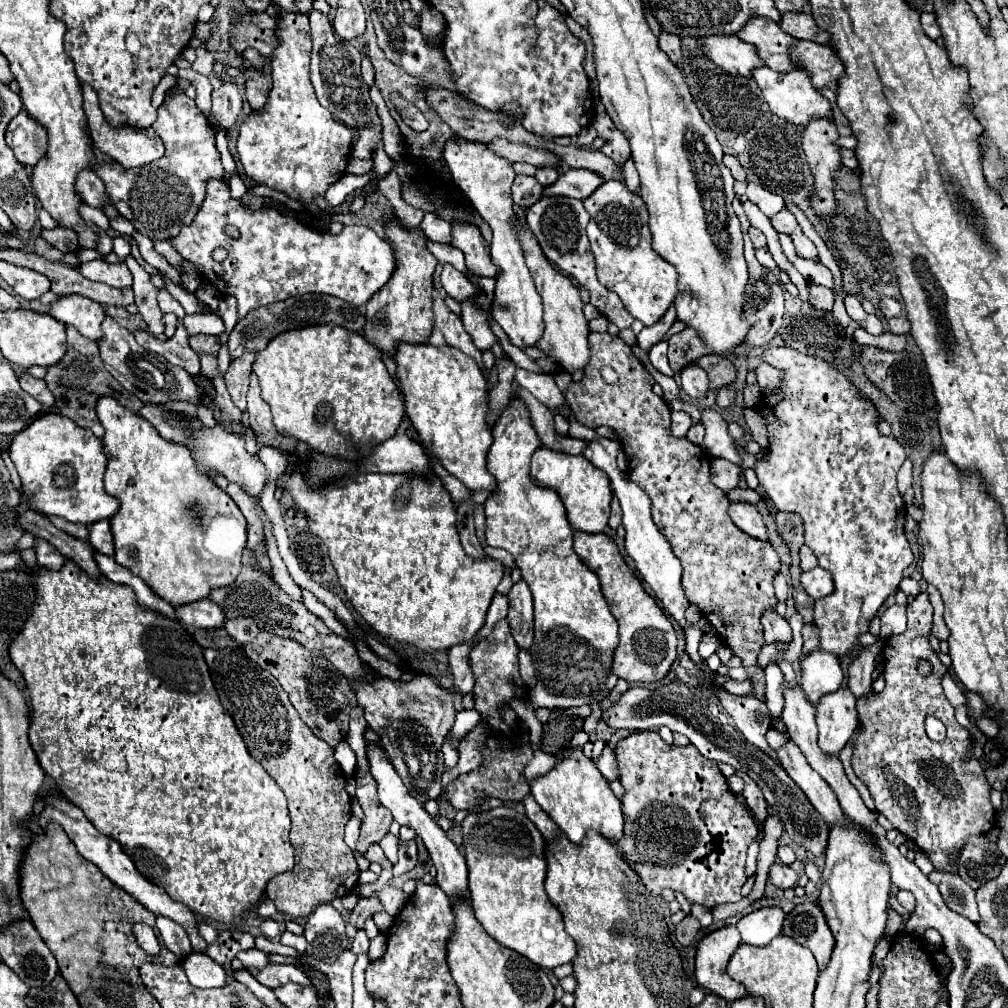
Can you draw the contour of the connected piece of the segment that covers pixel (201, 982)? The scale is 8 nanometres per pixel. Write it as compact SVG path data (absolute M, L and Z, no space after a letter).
M200 952L190 954L184 962L184 968L186 968L188 980L198 988L224 986L230 974L222 964L214 962L208 954L200 954Z

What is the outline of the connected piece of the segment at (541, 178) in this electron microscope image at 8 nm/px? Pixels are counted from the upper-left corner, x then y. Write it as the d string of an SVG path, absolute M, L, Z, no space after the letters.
M552 166L536 168L536 180L538 180L542 186L550 186L556 178L558 178L558 174L554 172L554 168L552 168Z

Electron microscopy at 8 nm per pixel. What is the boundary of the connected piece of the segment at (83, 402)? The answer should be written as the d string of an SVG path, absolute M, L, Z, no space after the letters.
M66 326L66 332L68 332L68 350L66 350L64 358L60 360L60 364L48 366L48 374L46 374L44 380L46 380L50 392L56 398L56 408L60 410L60 414L62 416L68 416L76 424L80 424L80 428L88 428L98 438L102 438L104 436L104 430L100 428L100 422L98 422L96 412L94 412L96 400L100 396L112 396L122 406L130 408L132 412L138 412L142 408L142 404L122 384L118 384L116 378L110 372L106 372L104 362L100 360L100 354L98 354L98 344L94 340L86 340L86 336L82 336L72 326Z

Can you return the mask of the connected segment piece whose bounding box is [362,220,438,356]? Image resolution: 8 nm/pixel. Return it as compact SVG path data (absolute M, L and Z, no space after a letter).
M398 220L388 222L388 240L396 254L396 270L390 282L378 290L366 304L366 324L362 336L374 344L380 352L394 356L400 342L406 344L428 344L434 314L432 314L432 274L438 264L434 254L426 248L426 236L420 228L408 230Z

